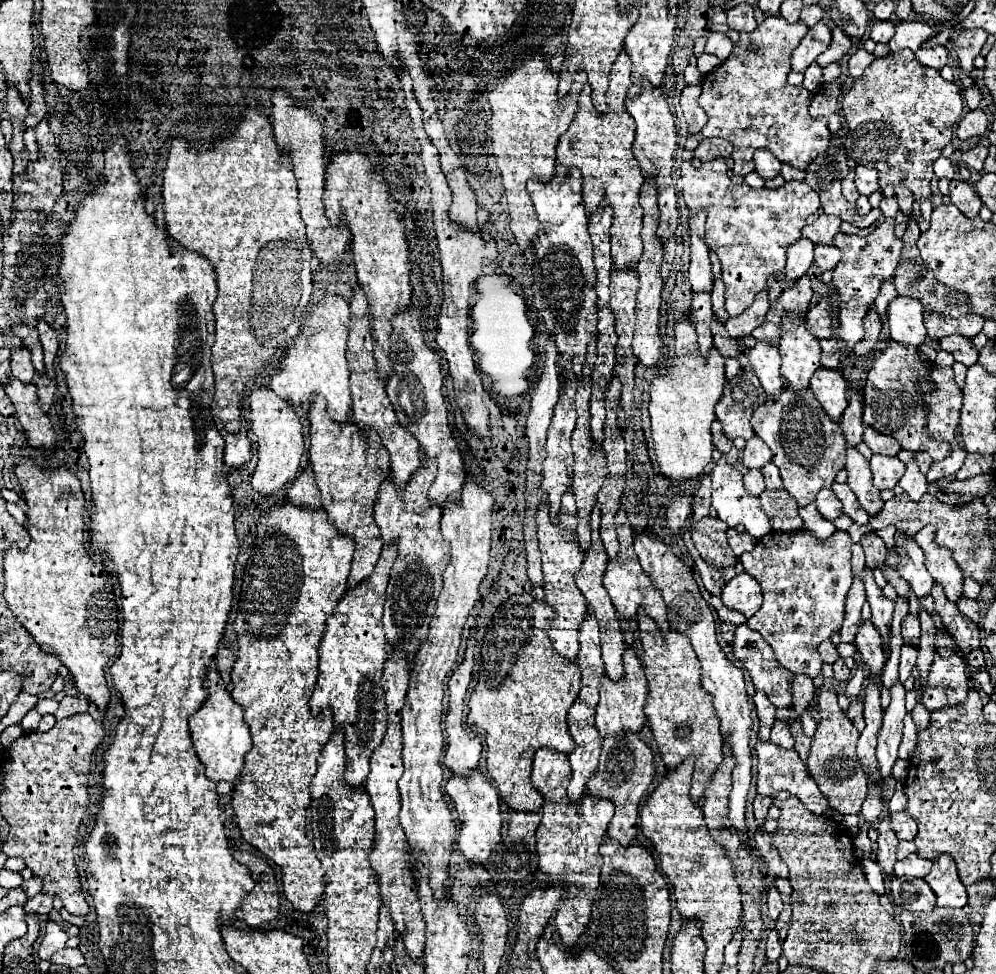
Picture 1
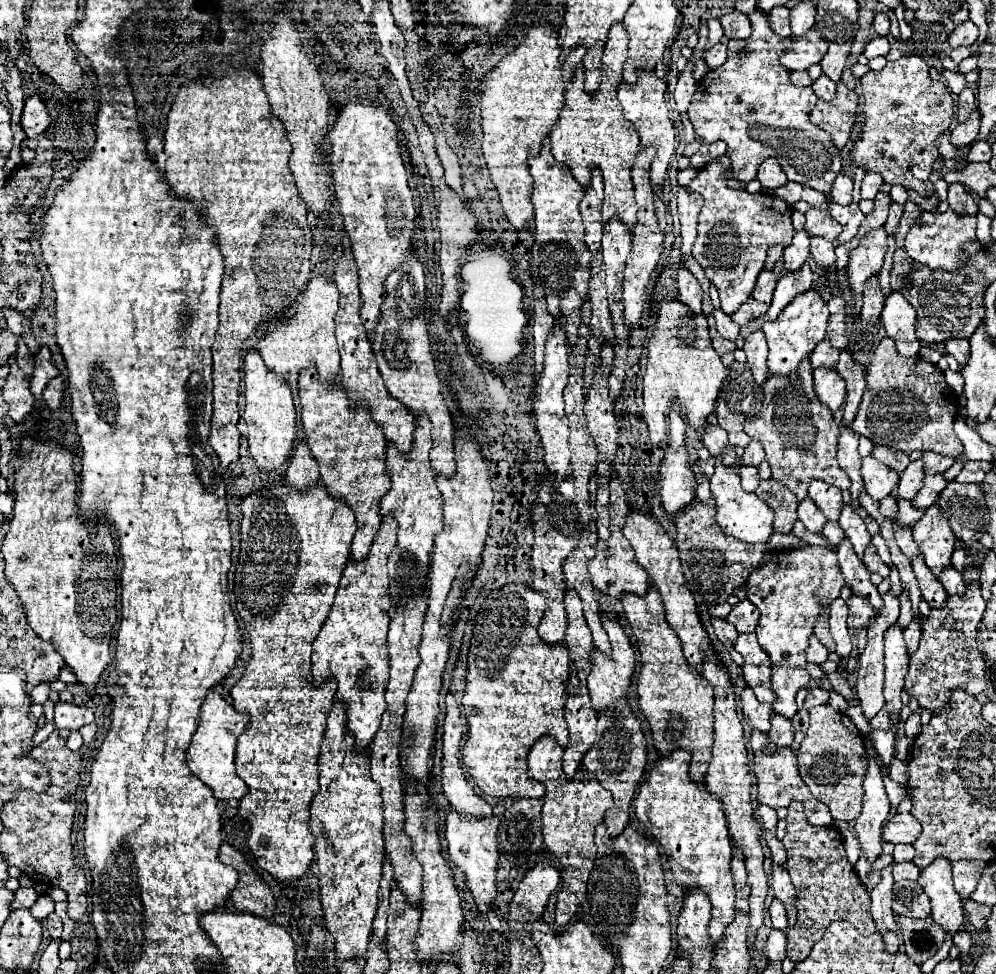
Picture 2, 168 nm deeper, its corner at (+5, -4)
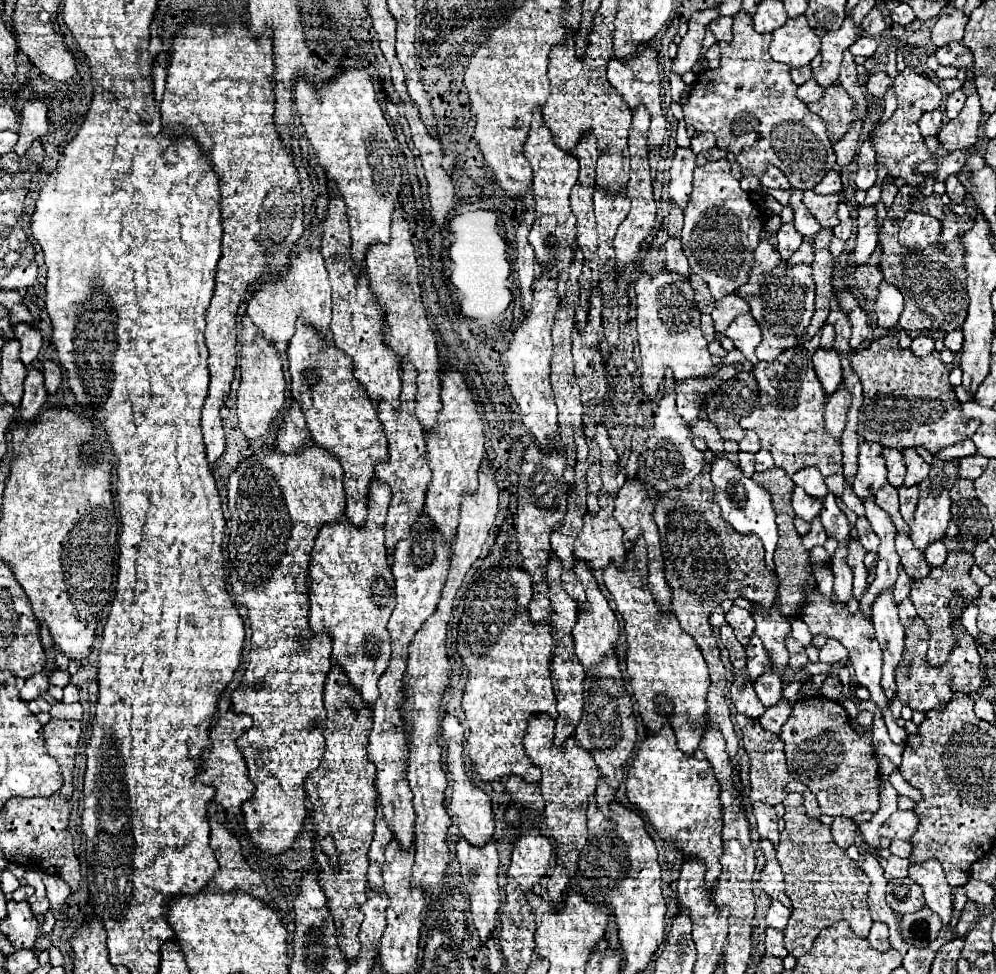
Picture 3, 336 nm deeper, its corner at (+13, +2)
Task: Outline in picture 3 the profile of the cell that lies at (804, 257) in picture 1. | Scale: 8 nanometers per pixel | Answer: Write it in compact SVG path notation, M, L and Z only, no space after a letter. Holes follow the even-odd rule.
M784 223L778 233L776 233L776 239L778 239L778 251L782 255L782 259L790 259L790 255L800 247L802 243L802 235L798 235L798 231L794 229L792 223Z

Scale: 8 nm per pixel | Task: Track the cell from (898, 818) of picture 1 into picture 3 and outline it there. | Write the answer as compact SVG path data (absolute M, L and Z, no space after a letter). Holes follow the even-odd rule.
M896 811L890 819L880 827L880 835L888 839L910 839L918 827L920 819L914 811Z

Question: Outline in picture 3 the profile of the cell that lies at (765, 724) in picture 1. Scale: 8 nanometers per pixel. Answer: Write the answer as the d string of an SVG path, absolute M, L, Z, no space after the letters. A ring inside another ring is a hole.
M738 675L730 687L730 699L738 713L744 713L750 719L758 719L764 711L764 705L760 703L750 679L744 675Z

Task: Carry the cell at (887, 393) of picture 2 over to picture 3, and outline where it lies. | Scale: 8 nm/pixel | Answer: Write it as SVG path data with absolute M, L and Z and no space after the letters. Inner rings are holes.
M884 335L872 341L868 349L852 353L850 361L864 387L864 403L860 407L858 425L858 435L862 435L864 439L882 443L884 447L894 447L898 451L904 451L906 447L924 447L932 455L936 455L948 445L972 437L974 431L980 427L978 419L966 419L960 413L960 401L956 399L954 387L948 381L948 375L954 369L954 365L942 363L938 351L932 351L928 357L916 357L910 349L900 349L896 335Z

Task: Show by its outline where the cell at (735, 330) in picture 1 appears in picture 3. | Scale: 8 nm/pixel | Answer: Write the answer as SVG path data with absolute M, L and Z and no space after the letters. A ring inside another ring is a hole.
M760 239L760 245L754 251L754 267L750 271L750 279L746 285L742 285L738 289L738 295L742 299L748 295L758 295L760 287L764 283L764 275L770 269L774 269L780 261L782 261L782 257L778 255L778 249L774 247L774 243L770 243L770 239Z

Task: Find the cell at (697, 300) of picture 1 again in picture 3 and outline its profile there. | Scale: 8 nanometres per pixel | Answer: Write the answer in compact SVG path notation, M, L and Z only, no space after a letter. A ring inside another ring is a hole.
M668 237L664 247L666 247L666 269L682 277L688 277L688 259L682 251L680 237Z

